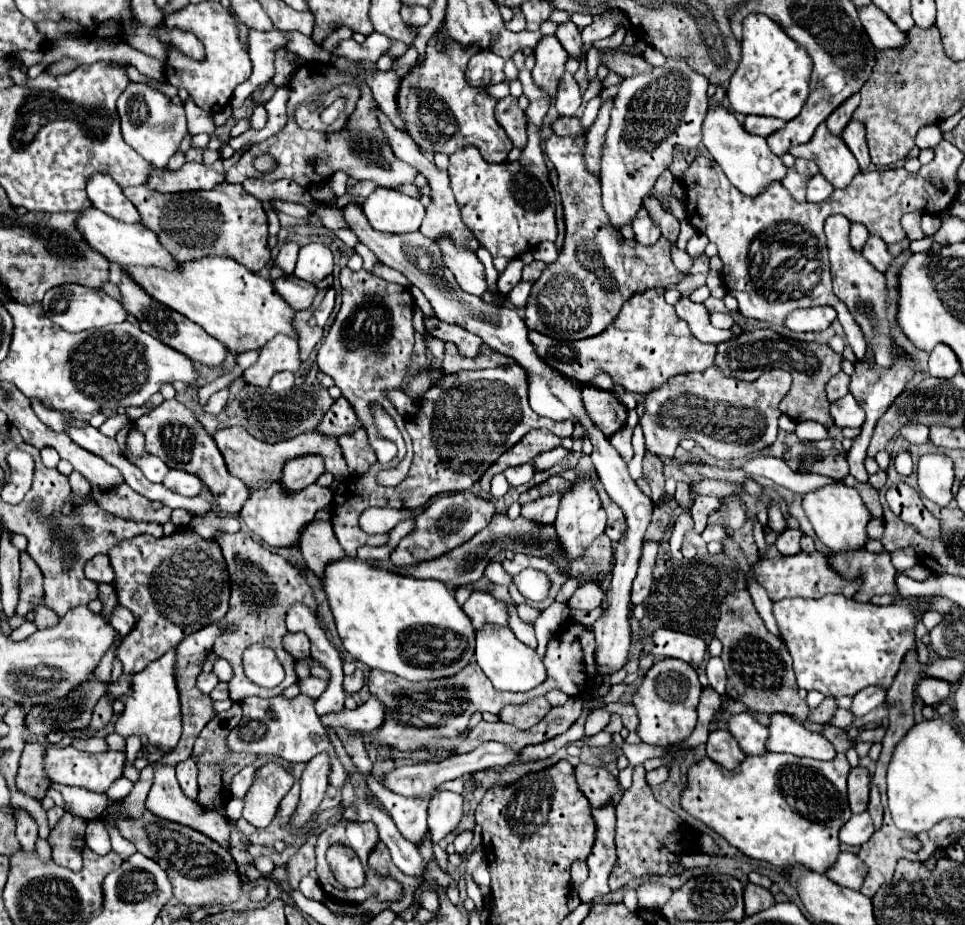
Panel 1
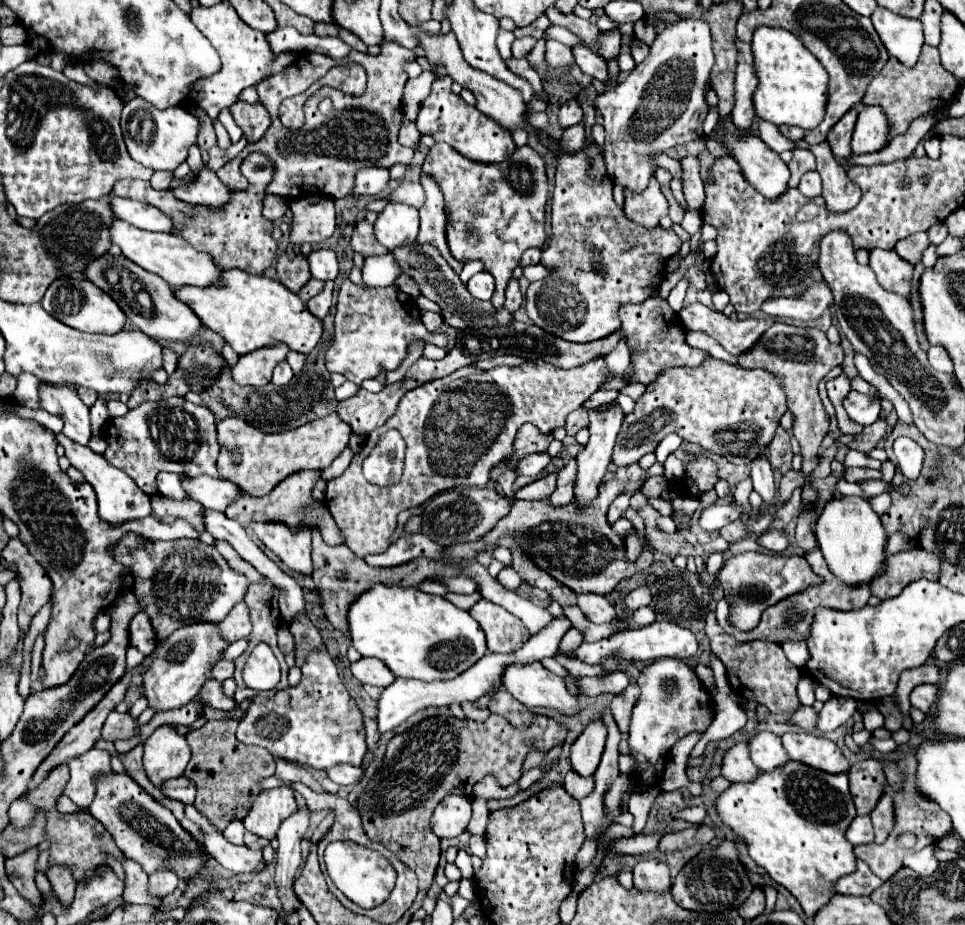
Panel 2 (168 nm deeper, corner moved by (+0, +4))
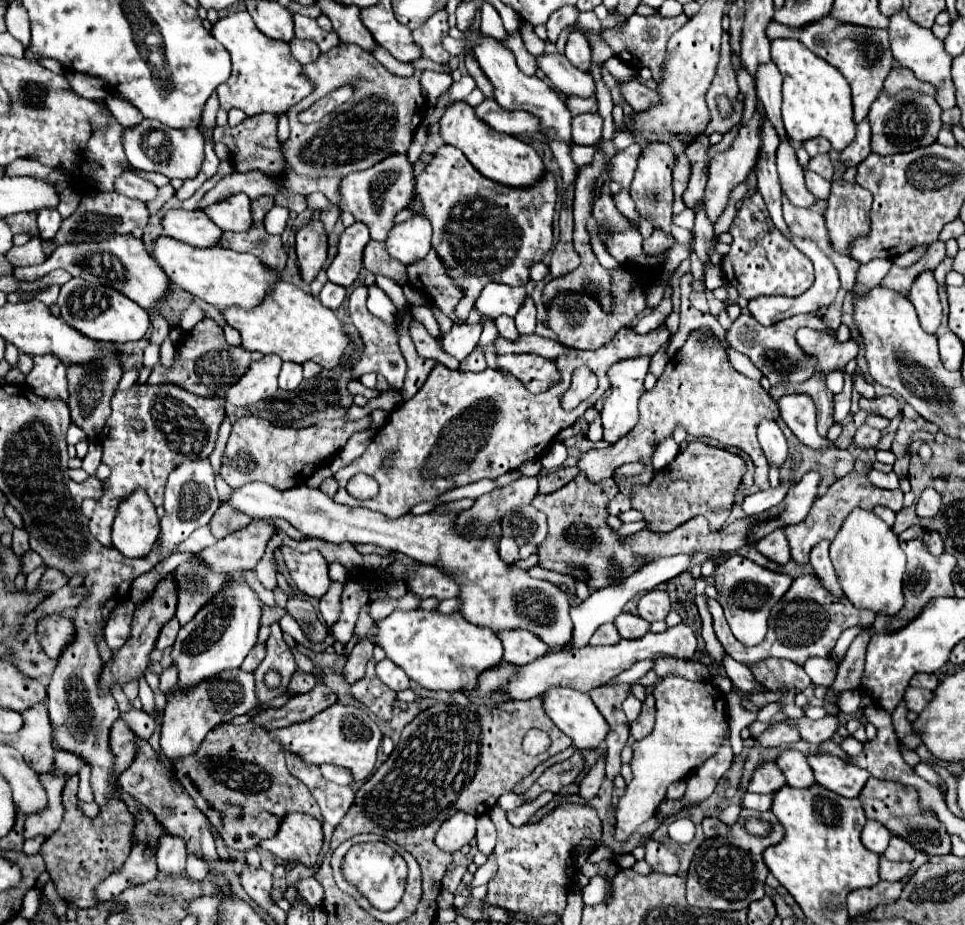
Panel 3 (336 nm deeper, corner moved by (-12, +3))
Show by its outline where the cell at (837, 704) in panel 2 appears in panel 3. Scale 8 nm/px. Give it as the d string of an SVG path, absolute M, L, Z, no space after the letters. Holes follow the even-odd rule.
M840 712L838 714L826 714L822 720L810 720L810 718L802 716L794 724L800 728L800 734L804 740L820 744L824 740L830 740L836 734L838 724L840 724L838 718L840 718Z

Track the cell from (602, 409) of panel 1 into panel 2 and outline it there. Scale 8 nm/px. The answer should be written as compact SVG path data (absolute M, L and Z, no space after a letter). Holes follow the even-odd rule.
M576 409L576 411L572 411L570 415L568 415L568 419L566 419L566 433L568 435L576 435L582 427L588 427L588 413L590 411L586 411L586 409Z

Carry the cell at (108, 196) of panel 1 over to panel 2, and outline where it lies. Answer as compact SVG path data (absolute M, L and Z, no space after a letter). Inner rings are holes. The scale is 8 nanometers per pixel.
M112 197L110 203L112 203L112 209L114 209L118 219L128 221L138 229L160 231L160 233L174 231L172 219L148 203L138 203L132 199L122 199L122 197Z

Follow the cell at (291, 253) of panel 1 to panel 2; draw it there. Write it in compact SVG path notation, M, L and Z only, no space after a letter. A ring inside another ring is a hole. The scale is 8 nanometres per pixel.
M322 197L316 205L310 205L306 199L294 199L290 203L290 209L294 213L290 231L292 245L302 245L306 241L316 245L332 237L336 229L334 199Z

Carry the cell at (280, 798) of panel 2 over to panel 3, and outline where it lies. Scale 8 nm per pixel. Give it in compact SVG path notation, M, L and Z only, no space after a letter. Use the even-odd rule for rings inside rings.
M288 812L272 838L258 844L262 850L276 854L282 860L296 860L302 864L316 864L322 848L322 826L316 818L302 812Z

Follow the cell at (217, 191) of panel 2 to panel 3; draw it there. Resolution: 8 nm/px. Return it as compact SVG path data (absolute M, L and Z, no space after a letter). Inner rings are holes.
M246 194L228 196L226 200L220 200L218 204L210 204L202 208L202 212L222 230L244 232L252 224L250 198Z

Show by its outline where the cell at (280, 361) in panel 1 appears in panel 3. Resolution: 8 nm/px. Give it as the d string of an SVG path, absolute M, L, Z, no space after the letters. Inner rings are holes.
M268 354L252 362L244 376L234 386L230 386L226 400L232 402L234 406L246 406L262 398L274 396L274 392L278 390L280 366L282 360L276 354Z

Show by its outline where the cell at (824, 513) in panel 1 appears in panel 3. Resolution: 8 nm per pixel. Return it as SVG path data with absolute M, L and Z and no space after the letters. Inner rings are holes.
M854 508L846 516L842 528L830 544L830 558L840 580L842 592L858 608L870 608L876 614L896 614L904 606L902 574L906 566L906 556L900 548L898 536L872 510Z

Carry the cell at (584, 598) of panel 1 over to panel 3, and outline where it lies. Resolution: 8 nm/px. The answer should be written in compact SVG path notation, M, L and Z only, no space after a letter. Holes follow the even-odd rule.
M622 612L622 614L616 616L614 626L616 626L616 630L620 632L622 638L636 638L636 636L644 636L648 632L650 624L646 620L642 620L640 616L636 616L636 614Z

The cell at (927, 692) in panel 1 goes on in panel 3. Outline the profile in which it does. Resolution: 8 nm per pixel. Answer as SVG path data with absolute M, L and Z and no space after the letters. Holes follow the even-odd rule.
M908 688L904 696L904 700L908 700L908 708L918 714L932 702L932 698L934 698L934 692L926 688Z

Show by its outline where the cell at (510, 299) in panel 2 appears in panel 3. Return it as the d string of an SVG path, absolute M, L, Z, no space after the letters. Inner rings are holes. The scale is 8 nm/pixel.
M526 296L522 308L516 314L516 328L520 334L532 334L536 326L536 306L530 296Z

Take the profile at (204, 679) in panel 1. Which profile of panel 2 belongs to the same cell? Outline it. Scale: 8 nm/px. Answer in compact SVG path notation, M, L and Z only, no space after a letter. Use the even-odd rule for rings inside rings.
M220 661L220 663L214 667L212 675L214 675L216 681L224 681L224 679L232 677L232 675L234 675L234 661Z

